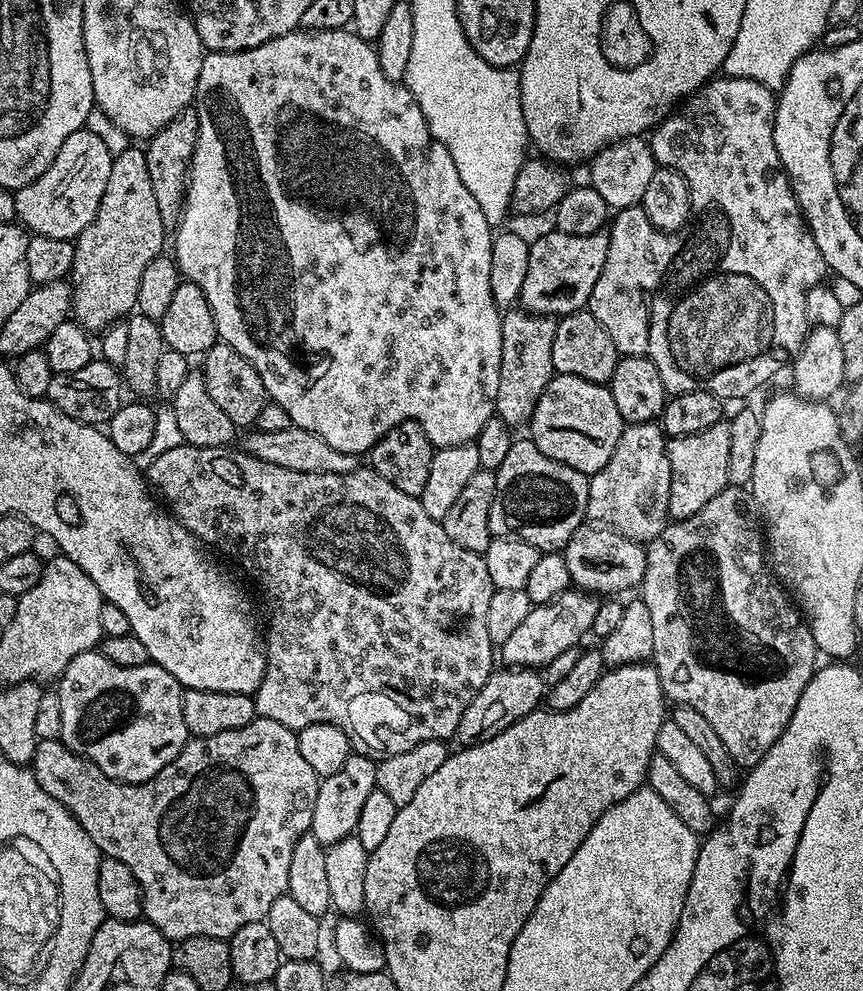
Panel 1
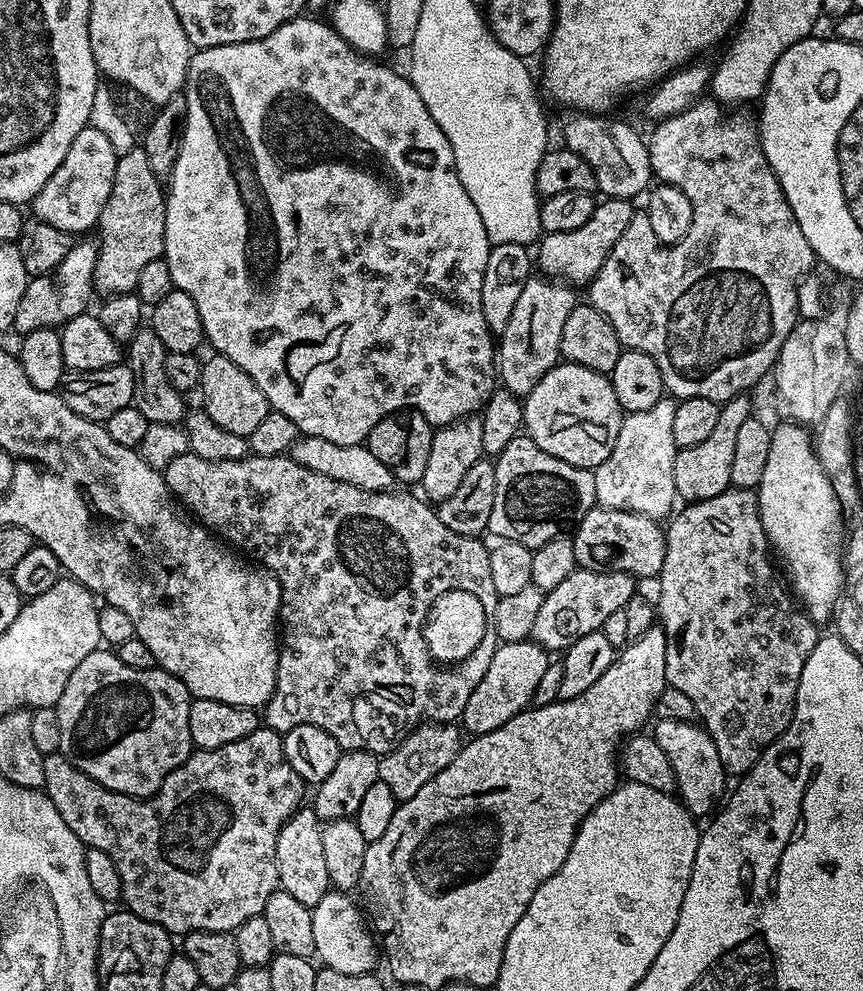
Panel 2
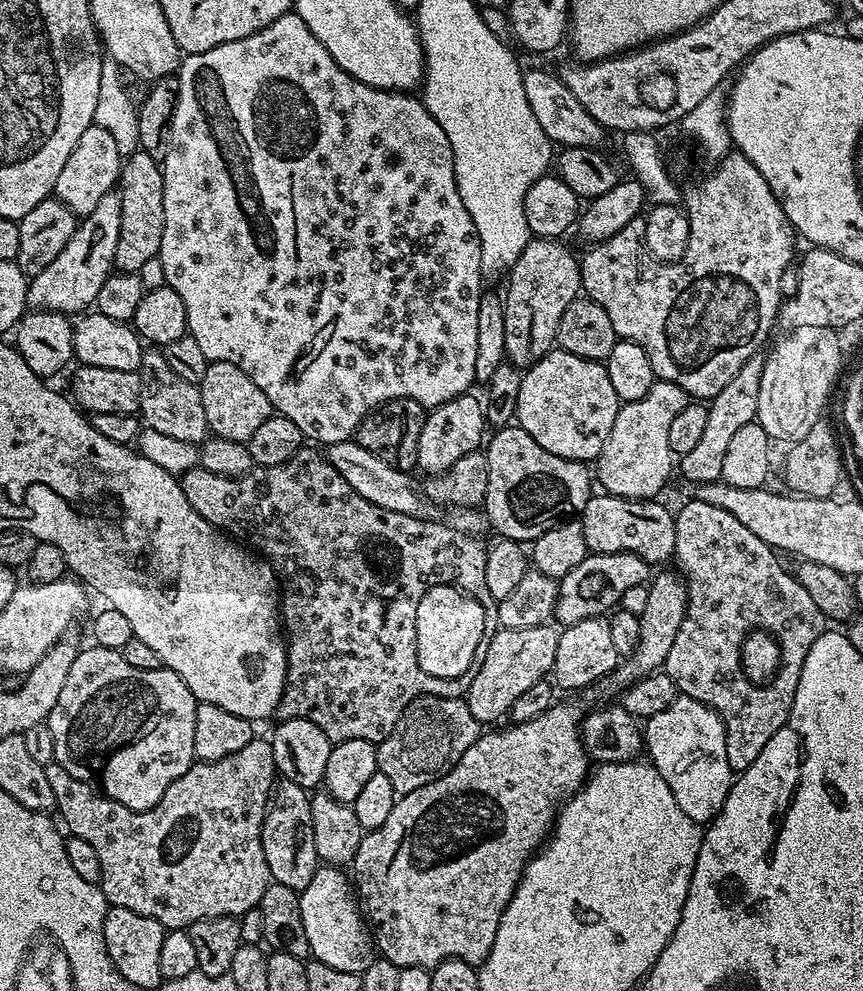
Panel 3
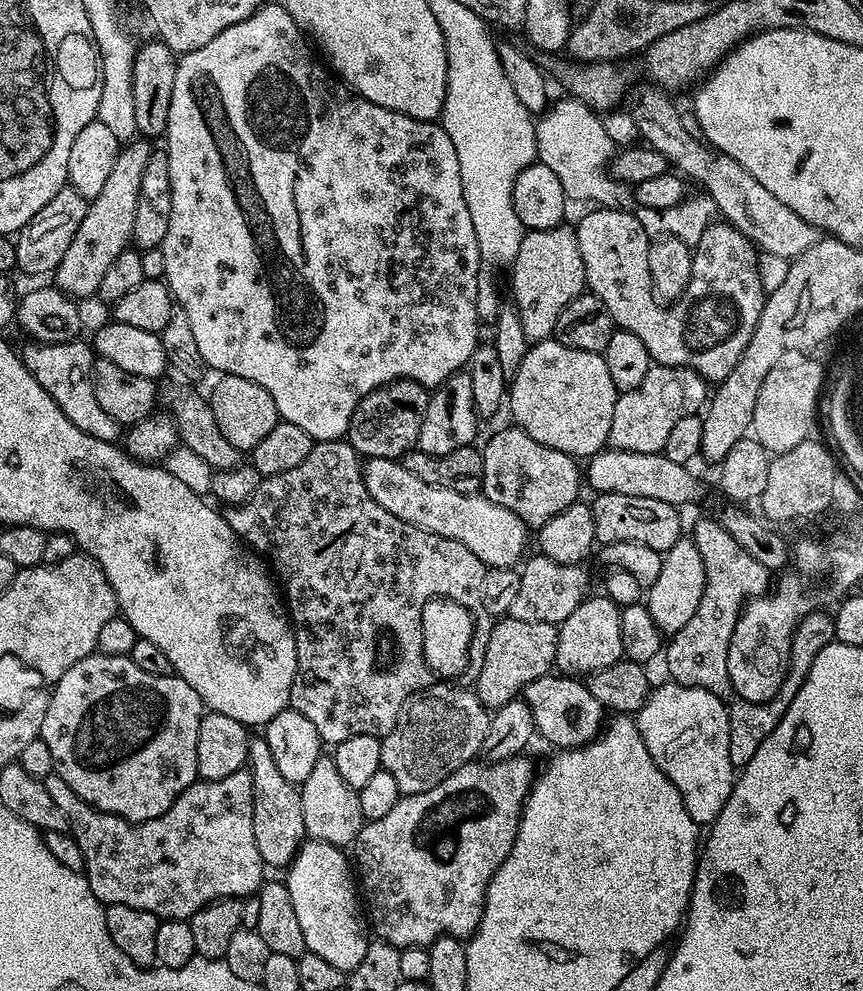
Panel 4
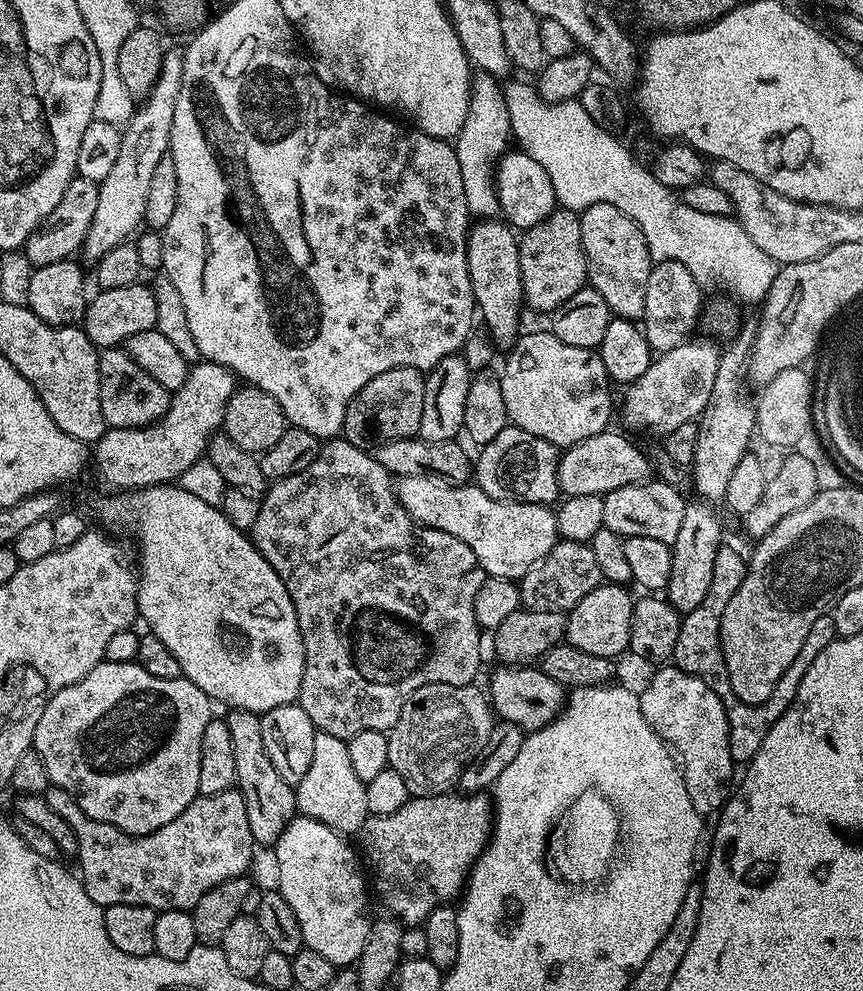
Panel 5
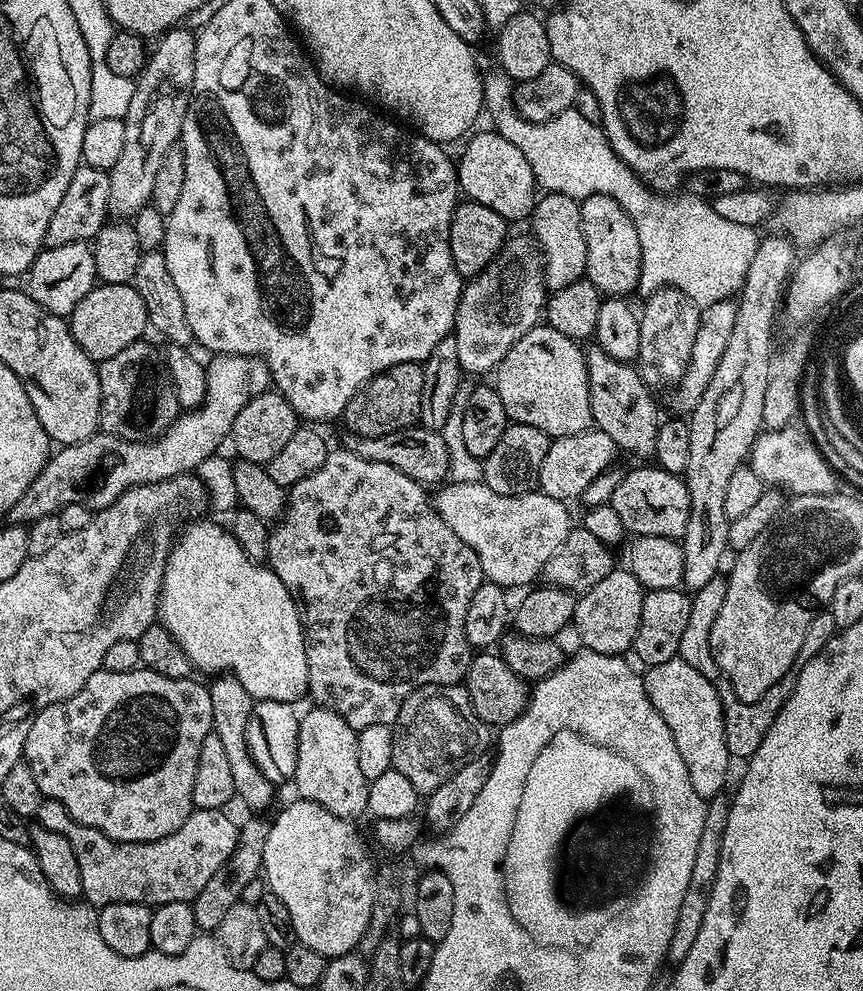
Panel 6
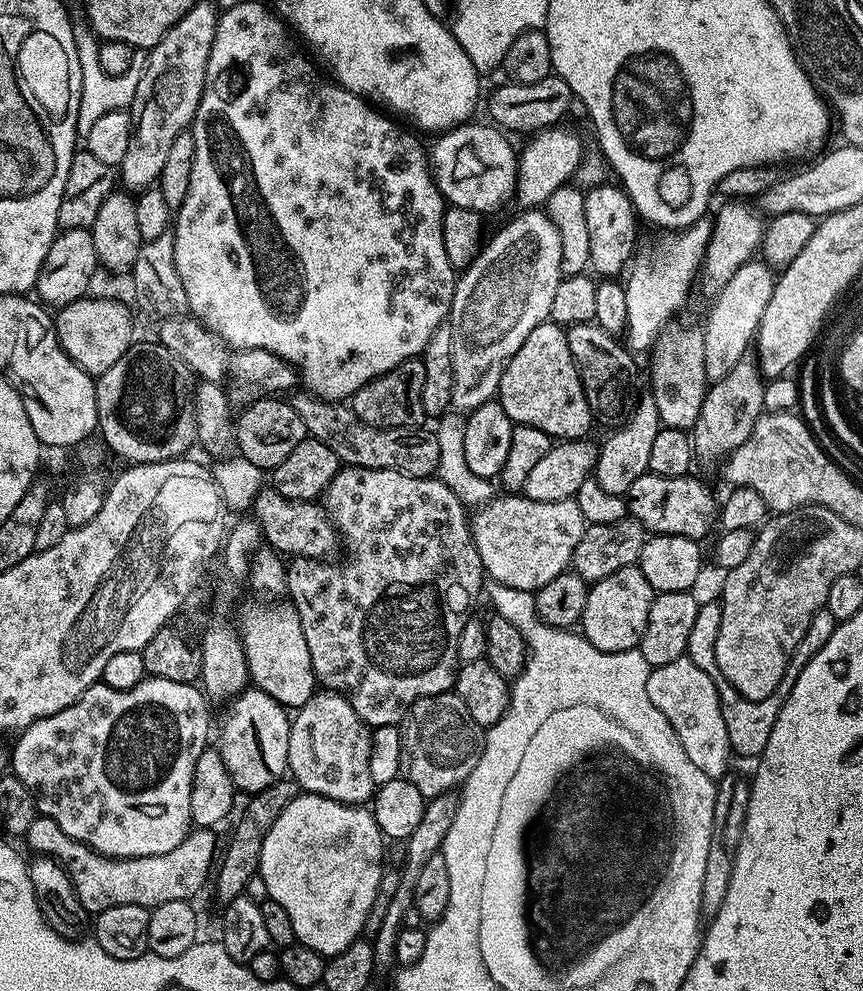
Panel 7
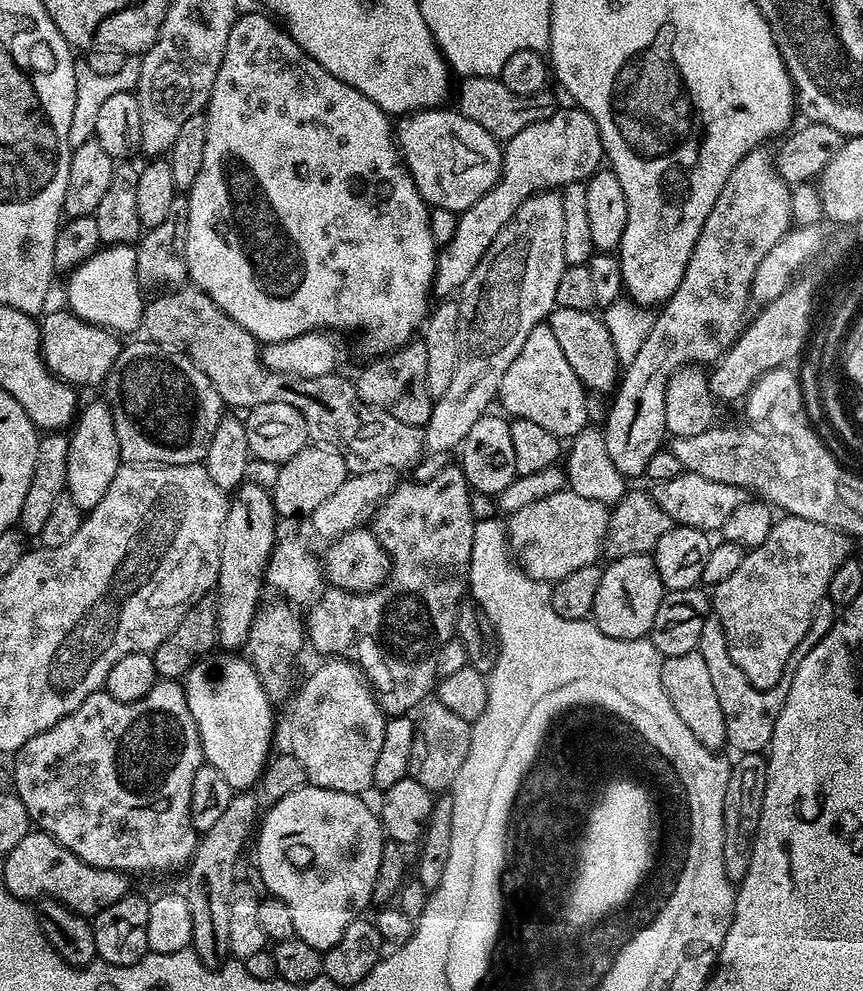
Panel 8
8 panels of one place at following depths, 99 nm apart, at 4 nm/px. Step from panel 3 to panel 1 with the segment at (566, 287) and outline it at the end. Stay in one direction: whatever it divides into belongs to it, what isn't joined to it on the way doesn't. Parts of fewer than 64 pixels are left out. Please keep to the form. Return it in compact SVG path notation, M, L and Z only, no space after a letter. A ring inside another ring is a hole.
M508 310L502 316L502 366L498 374L498 398L496 399L496 416L502 422L506 422L509 428L519 430L520 427L527 425L534 414L534 406L538 406L538 398L542 398L542 390L552 381L554 375L552 371L552 355L554 354L554 334L556 333L556 320L551 316L537 316L525 310Z

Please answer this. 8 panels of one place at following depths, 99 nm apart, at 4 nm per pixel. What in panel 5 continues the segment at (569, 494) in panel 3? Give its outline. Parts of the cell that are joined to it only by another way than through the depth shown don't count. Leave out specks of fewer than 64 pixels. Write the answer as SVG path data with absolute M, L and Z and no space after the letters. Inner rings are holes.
M509 426L494 438L494 442L479 449L480 457L474 460L474 483L490 498L495 500L516 500L519 504L557 503L561 495L558 468L558 449L550 442L530 434L526 430Z

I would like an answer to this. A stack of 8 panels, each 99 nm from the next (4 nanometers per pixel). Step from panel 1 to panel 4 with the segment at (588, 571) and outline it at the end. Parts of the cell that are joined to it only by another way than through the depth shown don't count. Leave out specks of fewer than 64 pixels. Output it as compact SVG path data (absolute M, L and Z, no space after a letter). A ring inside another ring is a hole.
M601 492L595 498L597 500L591 501L590 507L594 514L594 534L601 545L642 542L642 546L650 546L650 550L663 554L682 538L677 505L658 502L658 498L638 498L634 494L617 492Z

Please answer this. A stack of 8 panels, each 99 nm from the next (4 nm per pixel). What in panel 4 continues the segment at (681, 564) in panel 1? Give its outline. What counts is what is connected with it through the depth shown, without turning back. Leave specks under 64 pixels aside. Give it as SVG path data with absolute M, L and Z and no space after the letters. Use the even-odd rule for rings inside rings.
M715 518L700 520L690 532L690 539L698 546L702 562L706 566L706 590L694 618L682 626L682 630L671 633L666 644L668 672L673 681L686 686L698 686L710 690L721 700L728 702L734 693L730 674L726 670L726 654L730 650L730 634L749 600L769 591L770 571L743 549ZM817 610L811 612L808 616L803 616L799 626L796 627L796 633L792 636L792 662L788 665L788 673L774 698L765 704L751 704L739 698L733 699L733 704L728 708L728 721L730 722L730 762L733 769L739 770L745 768L754 758L758 751L758 746L766 742L766 738L778 726L778 722L786 714L790 702L794 702L794 694L804 684L806 674L810 666L814 666L814 658L822 654L822 650L836 640L836 622L827 611Z

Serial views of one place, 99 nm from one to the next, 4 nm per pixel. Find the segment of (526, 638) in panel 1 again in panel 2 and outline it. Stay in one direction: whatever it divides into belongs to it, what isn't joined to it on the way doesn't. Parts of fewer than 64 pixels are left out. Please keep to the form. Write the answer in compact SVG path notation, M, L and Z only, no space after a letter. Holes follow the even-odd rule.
M577 568L570 578L566 578L566 582L561 582L546 593L542 607L538 610L538 618L534 618L531 639L549 653L563 653L574 642L578 642L582 634L601 631L606 617L614 614L614 610L626 607L630 598L637 595L636 584L637 577L627 576L624 572Z

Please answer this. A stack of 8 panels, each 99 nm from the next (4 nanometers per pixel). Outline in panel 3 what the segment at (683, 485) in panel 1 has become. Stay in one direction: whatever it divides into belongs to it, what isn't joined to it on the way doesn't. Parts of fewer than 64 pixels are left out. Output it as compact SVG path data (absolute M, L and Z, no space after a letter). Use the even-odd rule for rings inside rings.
M759 355L749 358L746 366L742 366L742 370L738 370L738 374L734 374L734 378L730 378L730 382L726 382L726 386L722 386L722 390L718 390L718 394L712 397L707 405L708 417L702 439L695 444L694 450L690 450L690 454L679 457L678 460L679 475L681 472L689 480L689 485L715 484L720 480L722 461L734 433L757 419L759 383L763 366L764 360Z

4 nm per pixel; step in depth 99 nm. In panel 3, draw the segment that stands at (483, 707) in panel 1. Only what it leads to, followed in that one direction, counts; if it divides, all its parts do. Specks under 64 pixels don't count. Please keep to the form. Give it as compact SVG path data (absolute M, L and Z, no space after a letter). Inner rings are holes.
M548 624L530 626L530 630L500 628L496 633L491 633L479 657L478 667L471 673L466 689L470 714L474 714L474 718L480 725L492 726L495 725L492 724L495 720L505 719L514 702L526 690L530 690L535 683L545 679L551 673L554 654L558 654L559 637L560 632Z

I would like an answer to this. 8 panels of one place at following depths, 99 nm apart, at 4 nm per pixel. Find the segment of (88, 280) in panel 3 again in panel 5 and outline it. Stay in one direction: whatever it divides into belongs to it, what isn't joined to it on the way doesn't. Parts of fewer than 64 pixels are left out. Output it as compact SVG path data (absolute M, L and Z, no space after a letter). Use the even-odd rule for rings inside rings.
M165 51L158 82L154 82L150 94L139 101L135 114L123 129L122 150L118 150L118 159L114 161L110 174L106 174L106 178L99 181L94 222L90 222L90 234L86 234L84 239L82 256L90 262L97 262L106 254L110 254L114 246L125 243L144 224L146 197L150 194L150 178L158 167L158 161L170 152L168 143L170 130L174 126L174 102L178 102L183 65L183 51Z

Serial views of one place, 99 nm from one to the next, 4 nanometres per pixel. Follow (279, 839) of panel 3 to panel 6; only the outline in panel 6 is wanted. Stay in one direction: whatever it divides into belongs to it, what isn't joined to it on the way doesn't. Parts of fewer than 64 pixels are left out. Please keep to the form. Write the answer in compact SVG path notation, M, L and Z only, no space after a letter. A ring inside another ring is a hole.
M235 682L228 684L207 685L210 694L210 714L212 715L212 731L218 734L225 753L228 756L230 771L234 777L234 790L239 799L244 799L252 808L268 808L272 804L272 781L258 770L254 758L250 754L248 745L248 720L252 716L252 695L246 690L246 686Z

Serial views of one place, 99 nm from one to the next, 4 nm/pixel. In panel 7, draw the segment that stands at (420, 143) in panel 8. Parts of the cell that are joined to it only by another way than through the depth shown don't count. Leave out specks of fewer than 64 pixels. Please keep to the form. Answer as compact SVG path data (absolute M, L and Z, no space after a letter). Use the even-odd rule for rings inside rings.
M465 122L441 132L430 144L432 177L445 201L453 208L470 208L487 214L503 200L511 201L516 191L517 149L499 127L491 123Z

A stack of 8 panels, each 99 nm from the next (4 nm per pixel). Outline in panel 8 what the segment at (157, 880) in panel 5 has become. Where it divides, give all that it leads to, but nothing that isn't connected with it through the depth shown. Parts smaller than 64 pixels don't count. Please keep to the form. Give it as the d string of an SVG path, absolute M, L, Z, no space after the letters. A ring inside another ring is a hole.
M33 830L3 857L4 872L2 879L10 890L20 900L25 902L35 901L44 897L56 900L67 906L72 912L80 916L94 918L106 906L114 906L124 896L129 895L128 880L129 873L118 870L106 870L98 866L90 866L78 858L66 846L62 846L48 832Z

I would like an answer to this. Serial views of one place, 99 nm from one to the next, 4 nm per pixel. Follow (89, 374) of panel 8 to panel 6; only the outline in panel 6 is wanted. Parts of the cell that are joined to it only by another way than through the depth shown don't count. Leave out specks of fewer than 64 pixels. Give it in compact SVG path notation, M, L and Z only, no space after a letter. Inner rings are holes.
M102 284L96 287L74 306L71 316L67 317L68 329L72 331L74 342L82 346L82 350L91 360L101 361L114 358L114 354L126 350L135 340L141 339L149 331L146 302L142 302L142 294L131 284Z

